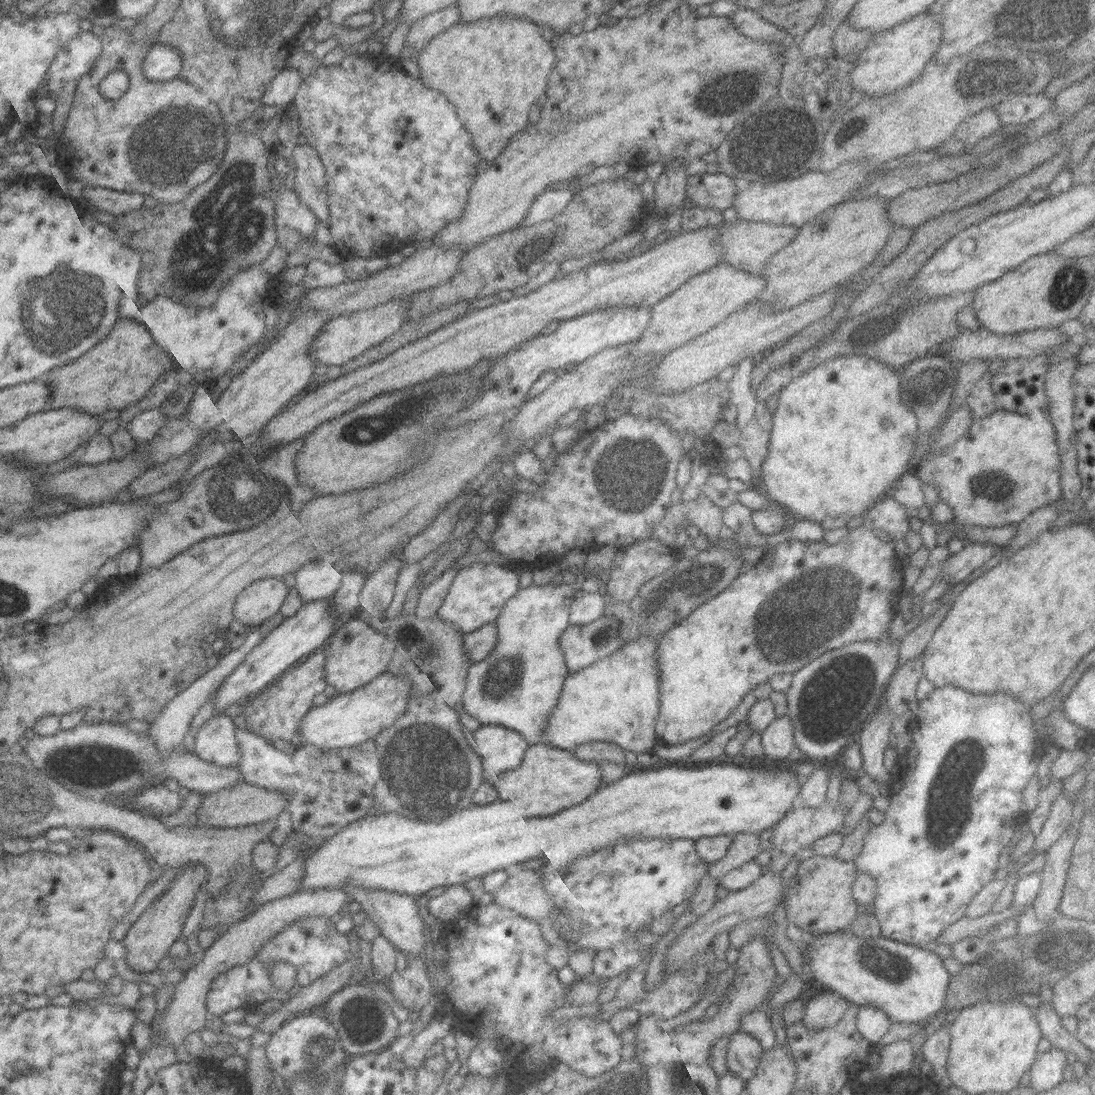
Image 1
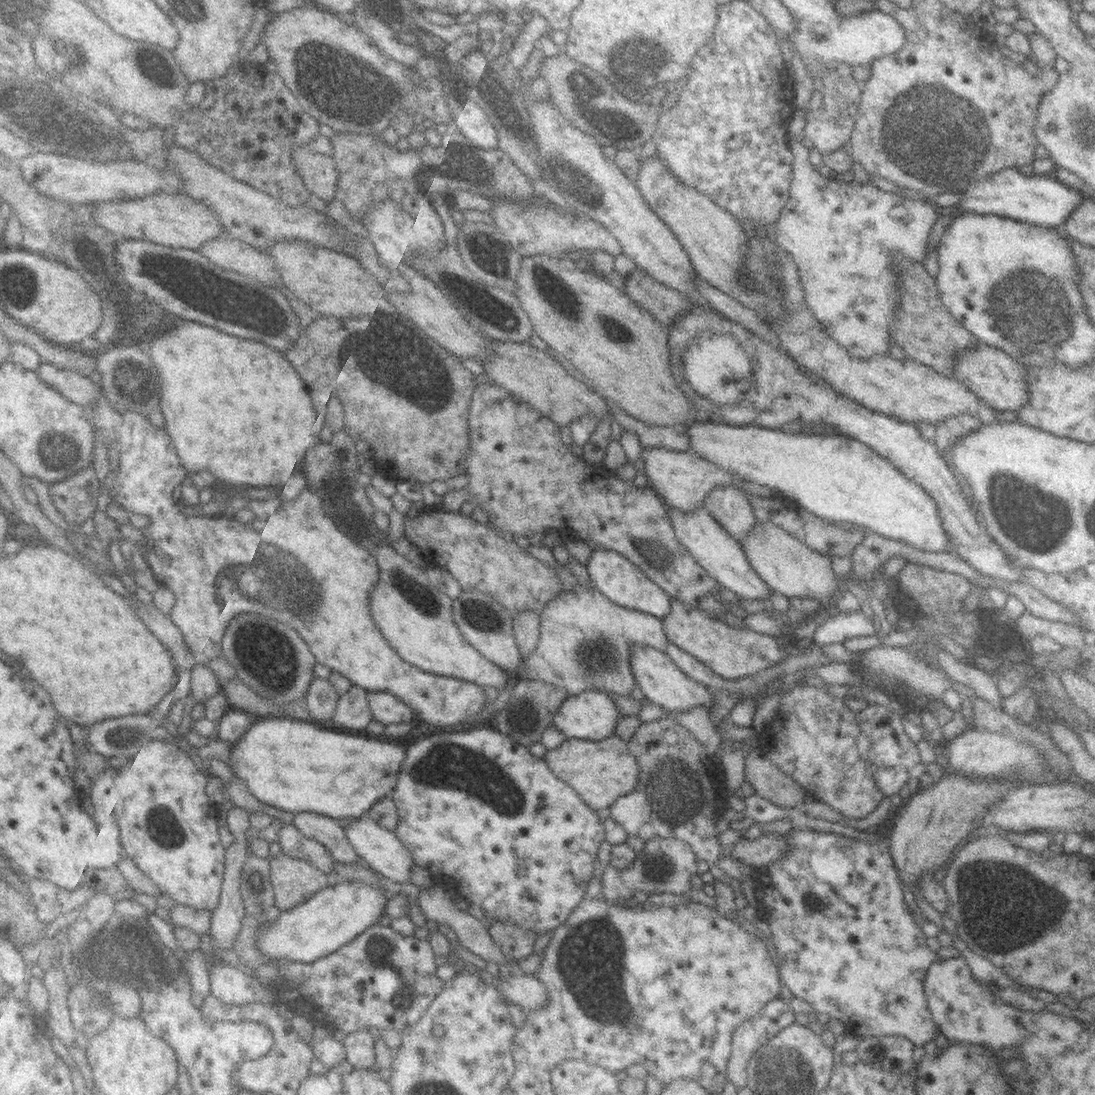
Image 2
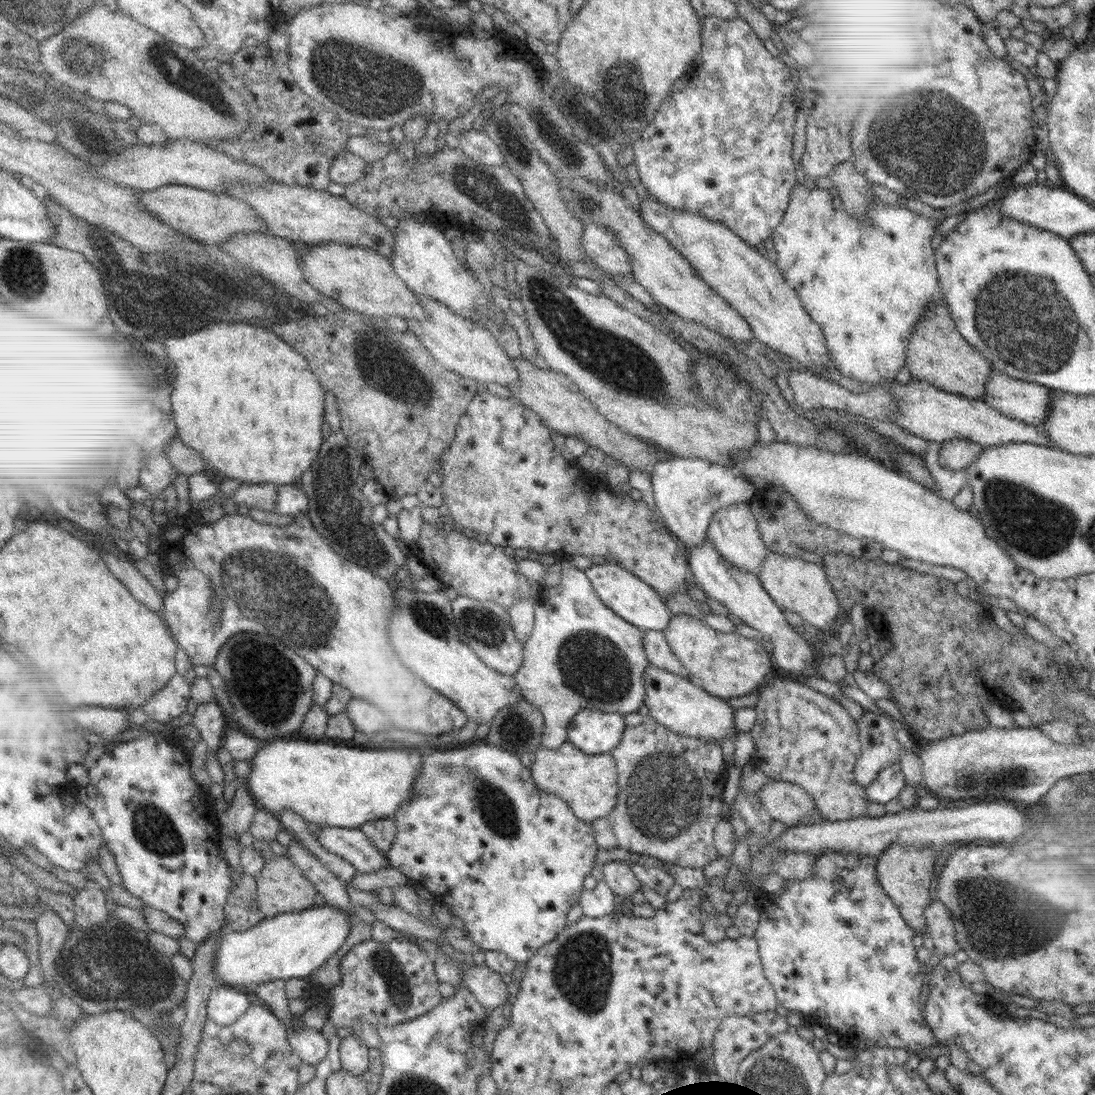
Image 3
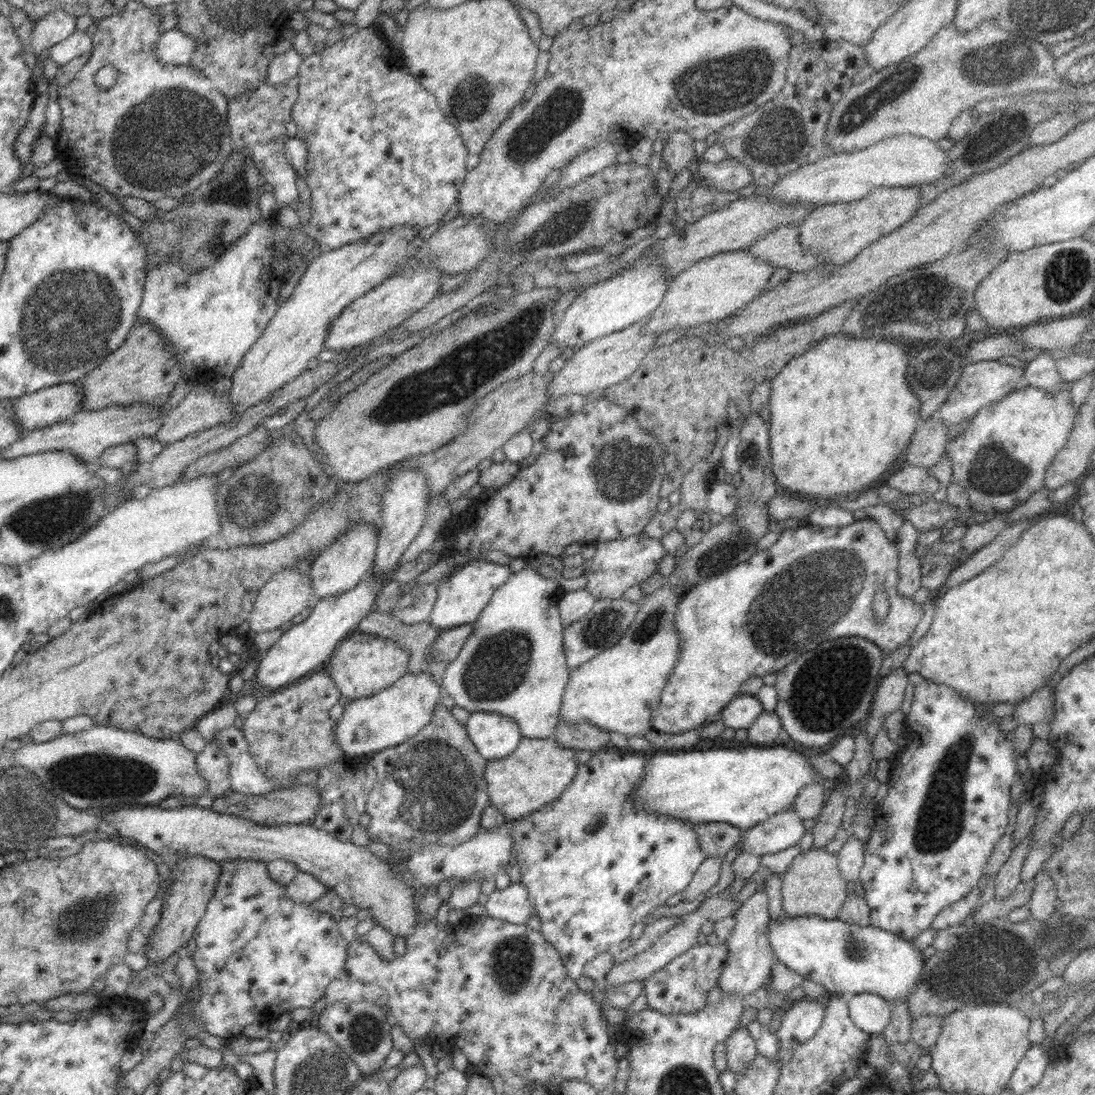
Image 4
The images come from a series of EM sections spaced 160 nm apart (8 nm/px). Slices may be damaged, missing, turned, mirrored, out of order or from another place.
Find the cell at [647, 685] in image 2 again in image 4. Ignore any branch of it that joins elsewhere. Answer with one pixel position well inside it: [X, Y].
[398, 713]

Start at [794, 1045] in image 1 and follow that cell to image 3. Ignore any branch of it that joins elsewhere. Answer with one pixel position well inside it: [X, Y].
[274, 1070]

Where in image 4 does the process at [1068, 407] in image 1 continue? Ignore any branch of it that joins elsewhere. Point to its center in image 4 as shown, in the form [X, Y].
[1039, 372]

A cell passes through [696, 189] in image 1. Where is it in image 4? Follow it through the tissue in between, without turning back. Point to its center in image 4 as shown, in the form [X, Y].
[729, 175]

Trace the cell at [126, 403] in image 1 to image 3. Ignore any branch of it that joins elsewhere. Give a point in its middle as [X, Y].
[937, 354]

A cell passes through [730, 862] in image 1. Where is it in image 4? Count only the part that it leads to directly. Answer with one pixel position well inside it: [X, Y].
[706, 876]

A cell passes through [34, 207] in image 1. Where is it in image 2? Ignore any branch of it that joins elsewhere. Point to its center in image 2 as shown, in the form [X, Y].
[1013, 285]

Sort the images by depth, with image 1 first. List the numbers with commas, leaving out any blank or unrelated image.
1, 4, 3, 2

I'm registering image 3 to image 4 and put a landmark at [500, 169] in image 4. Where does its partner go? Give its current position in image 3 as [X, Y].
[594, 169]

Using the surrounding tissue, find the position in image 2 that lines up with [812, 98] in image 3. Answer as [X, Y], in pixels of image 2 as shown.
[818, 87]

